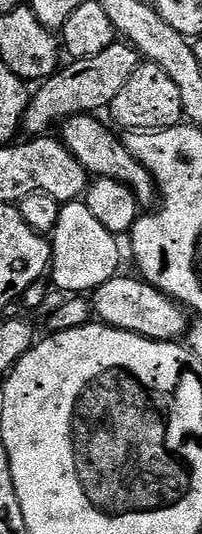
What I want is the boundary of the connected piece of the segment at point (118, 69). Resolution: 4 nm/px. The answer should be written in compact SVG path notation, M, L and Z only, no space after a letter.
M122 41L112 42L105 52L88 58L77 58L68 61L62 68L55 71L50 78L38 83L36 92L28 101L27 111L23 113L22 133L27 136L43 136L50 126L58 127L67 118L78 114L95 114L110 107L112 100L129 84L129 76L141 64L141 55L134 46Z

